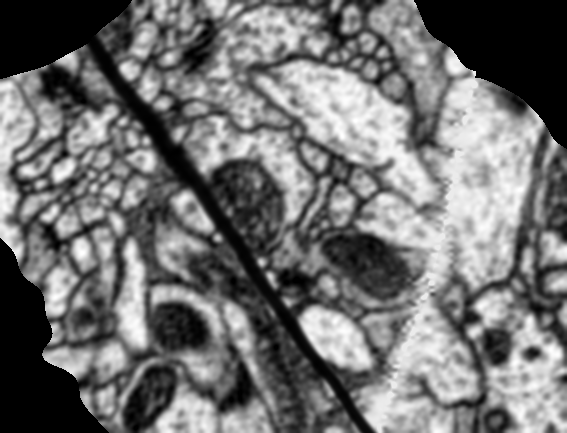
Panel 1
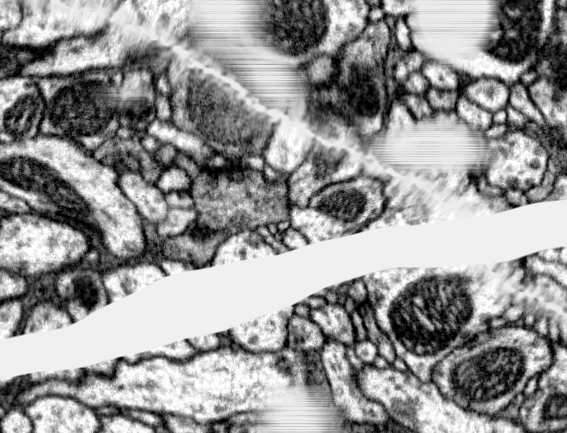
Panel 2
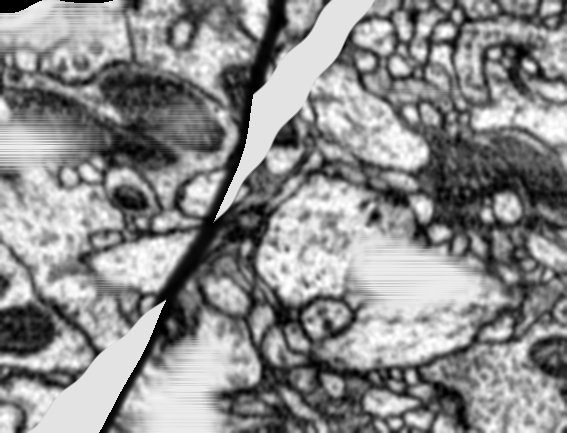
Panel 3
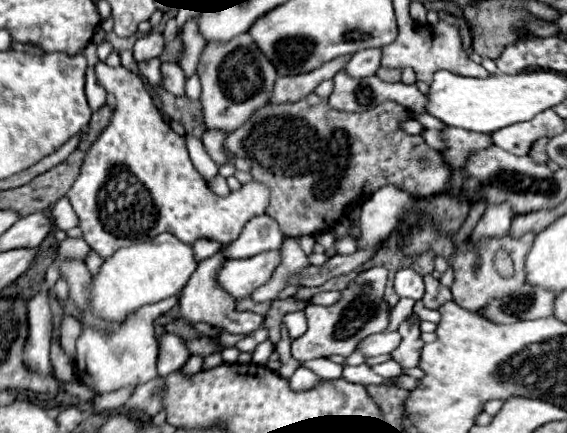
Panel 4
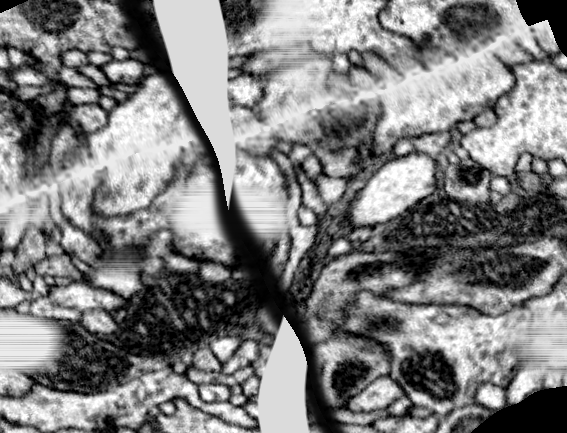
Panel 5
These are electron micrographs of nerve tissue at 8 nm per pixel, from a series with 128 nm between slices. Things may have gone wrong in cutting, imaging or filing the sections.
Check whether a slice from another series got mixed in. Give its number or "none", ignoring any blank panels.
4

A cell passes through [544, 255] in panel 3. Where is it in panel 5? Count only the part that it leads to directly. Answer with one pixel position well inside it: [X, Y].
[84, 297]

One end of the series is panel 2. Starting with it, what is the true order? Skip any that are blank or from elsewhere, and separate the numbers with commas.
2, 1, 5, 3

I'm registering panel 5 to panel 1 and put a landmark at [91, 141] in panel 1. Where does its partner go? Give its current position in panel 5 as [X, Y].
[189, 400]

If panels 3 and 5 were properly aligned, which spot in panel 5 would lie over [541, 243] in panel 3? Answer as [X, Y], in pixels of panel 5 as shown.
[50, 300]

